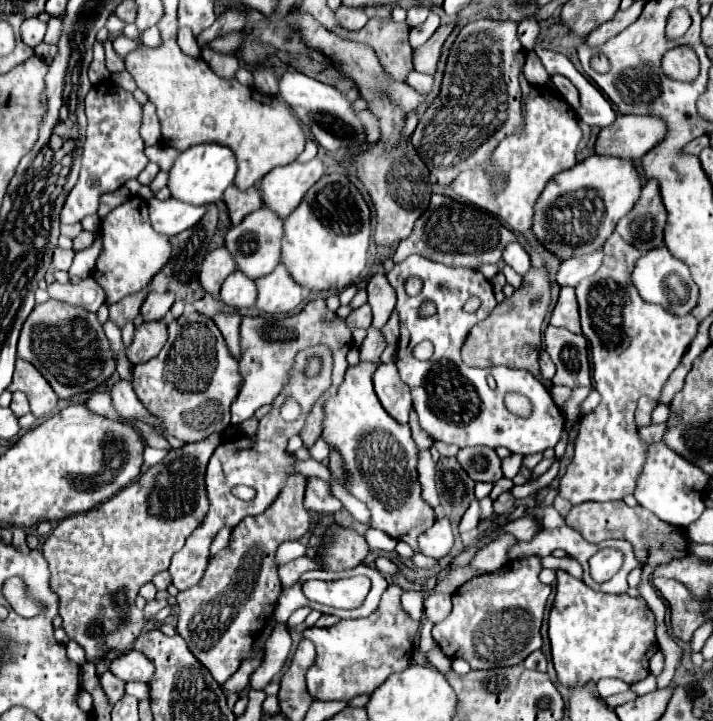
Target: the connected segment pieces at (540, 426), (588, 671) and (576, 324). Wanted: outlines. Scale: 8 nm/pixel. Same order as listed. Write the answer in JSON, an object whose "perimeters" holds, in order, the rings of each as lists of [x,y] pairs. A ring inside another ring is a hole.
{"perimeters":[[[[408,256],[404,262],[396,264],[390,272],[386,272],[386,278],[396,290],[396,312],[400,316],[400,340],[394,362],[398,366],[402,382],[410,386],[414,410],[418,412],[422,430],[426,430],[426,434],[434,440],[456,444],[460,448],[478,444],[490,448],[506,446],[514,454],[534,454],[544,452],[546,448],[554,448],[564,430],[564,416],[554,404],[548,388],[544,388],[526,370],[514,370],[506,366],[472,368],[460,360],[460,348],[470,328],[476,322],[484,320],[496,306],[490,282],[478,270],[448,268],[424,256]],[[414,274],[422,278],[424,286],[418,296],[408,296],[404,292],[404,278]],[[476,294],[480,298],[480,308],[476,312],[464,312],[462,306],[466,304],[466,300]],[[424,302],[432,302],[438,312],[426,318],[420,316],[420,306]],[[422,340],[430,340],[434,344],[434,356],[428,362],[420,362],[412,356],[412,346]],[[488,374],[496,380],[494,390],[488,388]],[[506,392],[522,392],[524,396],[528,396],[534,404],[532,416],[522,418],[512,414],[504,406]]],[[[556,570],[556,576],[558,586],[550,608],[548,634],[560,684],[574,688],[598,682],[600,678],[620,678],[626,684],[644,680],[650,674],[648,660],[658,652],[652,610],[646,600],[642,596],[632,598],[626,594],[594,592],[564,570]]],[[[560,288],[560,296],[558,296],[558,302],[556,302],[554,310],[552,310],[550,324],[566,328],[566,330],[570,330],[574,334],[582,334],[574,288]]]]}

